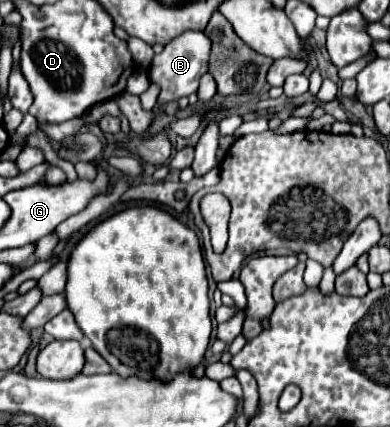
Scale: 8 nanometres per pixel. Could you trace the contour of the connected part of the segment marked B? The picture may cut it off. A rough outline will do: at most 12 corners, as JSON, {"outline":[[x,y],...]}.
{"outline":[[202,31],[170,41],[150,65],[158,105],[188,97],[208,71]]}

